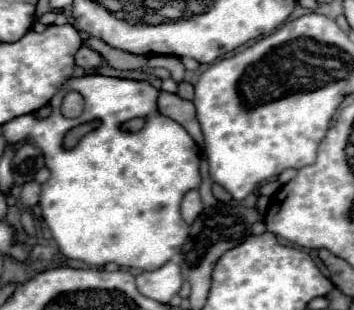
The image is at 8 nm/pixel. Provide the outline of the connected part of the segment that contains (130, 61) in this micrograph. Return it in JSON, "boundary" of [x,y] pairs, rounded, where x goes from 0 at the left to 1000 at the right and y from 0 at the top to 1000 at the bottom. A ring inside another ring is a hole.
{"boundary":[[[254,119],[249,132],[237,132],[237,145],[277,165],[305,197],[305,210],[316,210],[328,223],[395,223],[395,216],[412,216],[412,203],[424,190],[424,184],[379,177],[379,171],[350,171],[345,158],[316,158],[305,139],[294,139],[271,119]]]}

